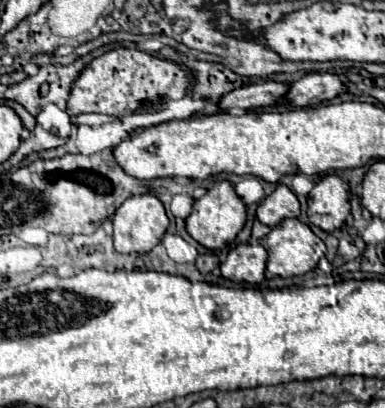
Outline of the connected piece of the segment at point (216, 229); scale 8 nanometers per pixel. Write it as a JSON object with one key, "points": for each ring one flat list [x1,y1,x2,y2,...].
{"points":[[217,181,201,199,193,203,193,213,185,219,187,223,187,233,201,243,207,249,221,249,227,243,235,241,237,233,245,225,245,203,241,197,235,193,233,185,229,181]]}

